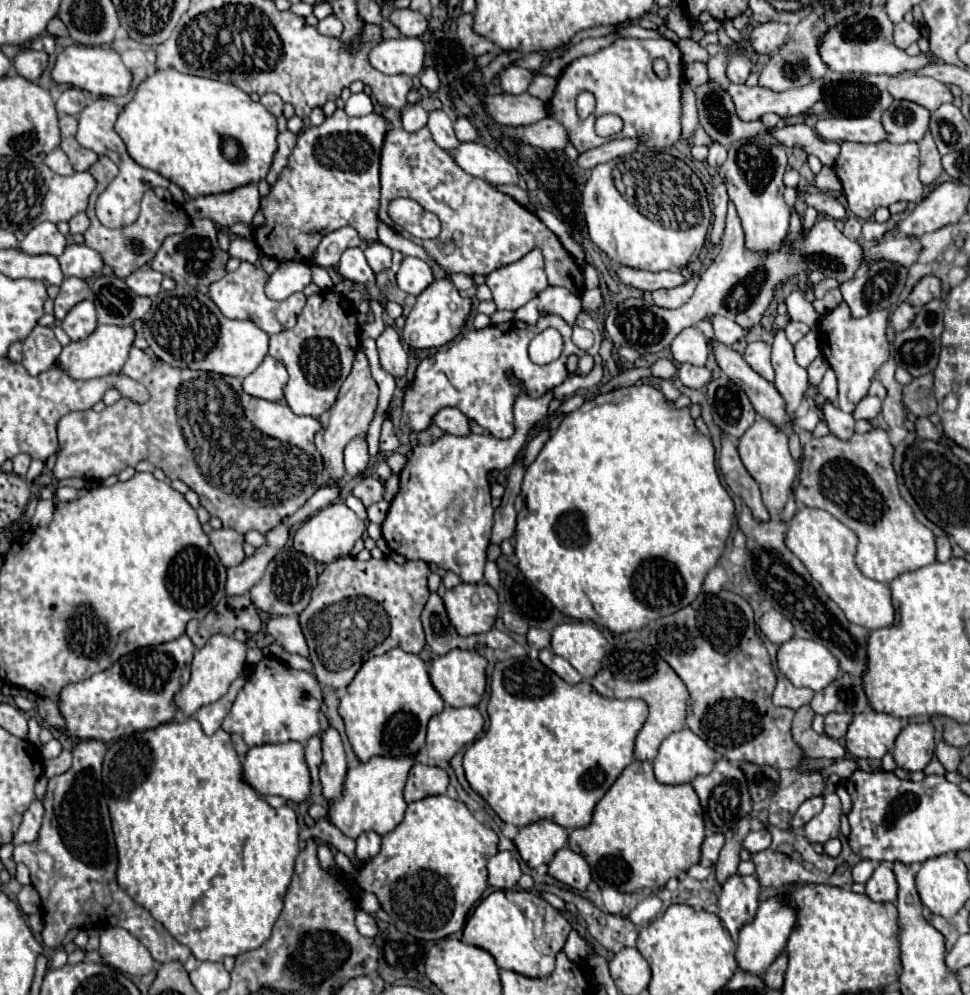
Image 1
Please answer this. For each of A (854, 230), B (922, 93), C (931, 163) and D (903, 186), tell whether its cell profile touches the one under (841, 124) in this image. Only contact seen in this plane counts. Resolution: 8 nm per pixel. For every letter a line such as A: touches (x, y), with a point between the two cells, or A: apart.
A: apart
B: apart
C: apart
D: touches (864, 142)

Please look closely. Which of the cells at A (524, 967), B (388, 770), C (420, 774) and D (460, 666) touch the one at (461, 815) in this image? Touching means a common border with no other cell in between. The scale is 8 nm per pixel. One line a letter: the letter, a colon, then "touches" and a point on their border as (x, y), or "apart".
A: touches (474, 906)
B: touches (398, 823)
C: touches (426, 797)
D: apart

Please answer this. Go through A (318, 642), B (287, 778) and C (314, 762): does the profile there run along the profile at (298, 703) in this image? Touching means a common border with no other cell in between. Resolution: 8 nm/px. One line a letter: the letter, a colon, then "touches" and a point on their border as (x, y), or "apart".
A: touches (318, 681)
B: touches (278, 743)
C: touches (311, 737)

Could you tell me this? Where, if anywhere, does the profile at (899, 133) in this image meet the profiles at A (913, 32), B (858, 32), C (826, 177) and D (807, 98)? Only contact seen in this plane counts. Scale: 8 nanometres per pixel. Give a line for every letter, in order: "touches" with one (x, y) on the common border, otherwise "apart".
A: apart
B: apart
C: apart
D: apart

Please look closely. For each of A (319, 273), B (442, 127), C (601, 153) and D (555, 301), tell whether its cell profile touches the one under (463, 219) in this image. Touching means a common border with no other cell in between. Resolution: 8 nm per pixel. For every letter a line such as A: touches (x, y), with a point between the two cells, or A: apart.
A: apart
B: touches (435, 141)
C: apart
D: touches (565, 287)

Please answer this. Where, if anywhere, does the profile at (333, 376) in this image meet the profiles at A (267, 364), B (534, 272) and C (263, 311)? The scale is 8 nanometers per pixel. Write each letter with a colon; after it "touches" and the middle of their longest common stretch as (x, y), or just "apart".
A: touches (285, 369)
B: apart
C: touches (296, 321)

